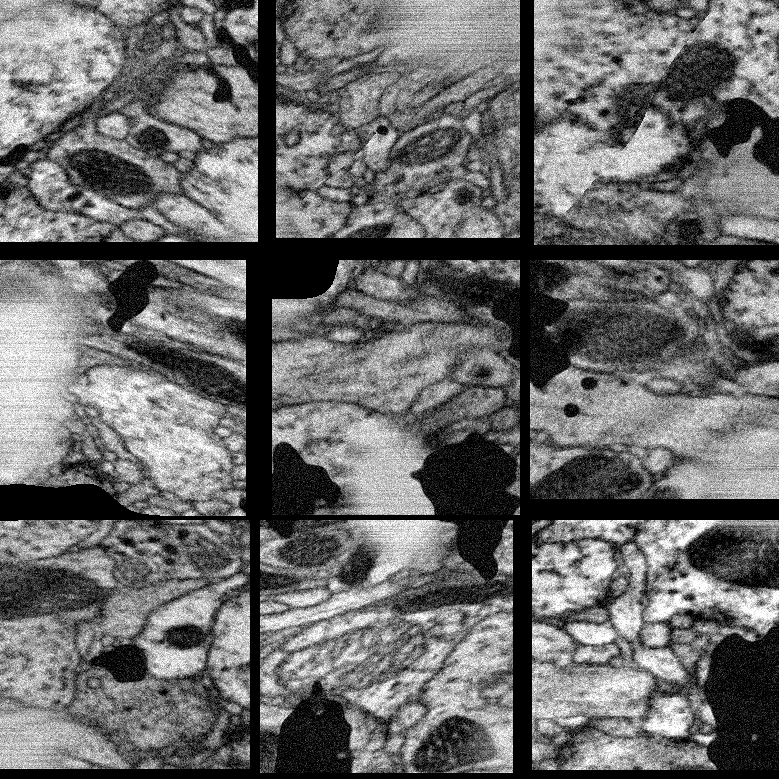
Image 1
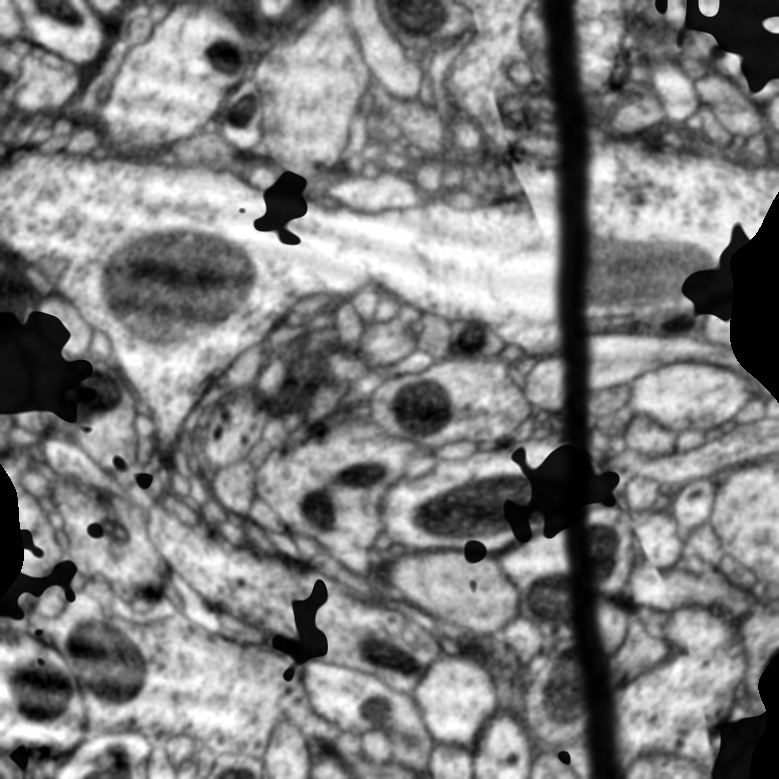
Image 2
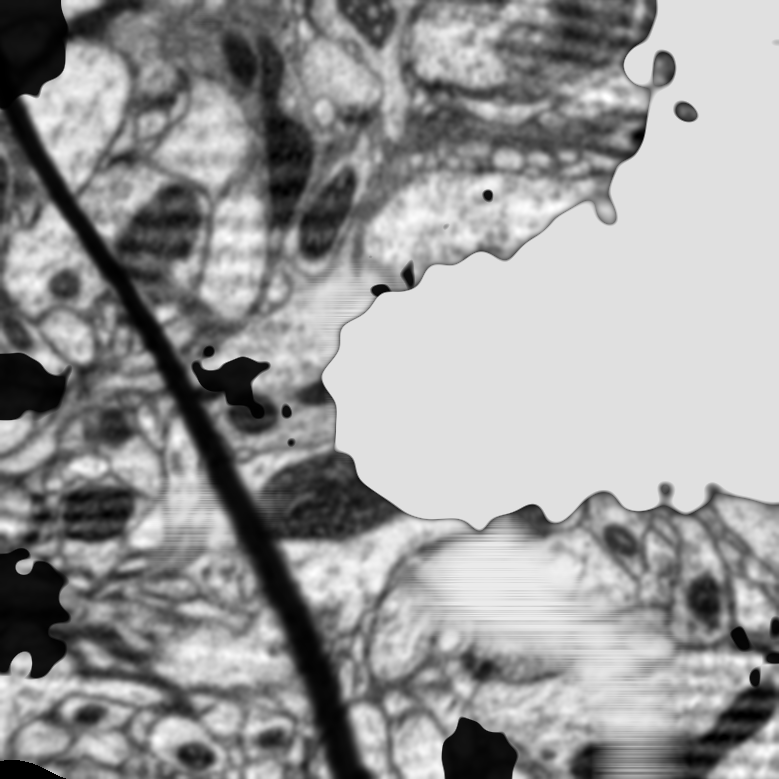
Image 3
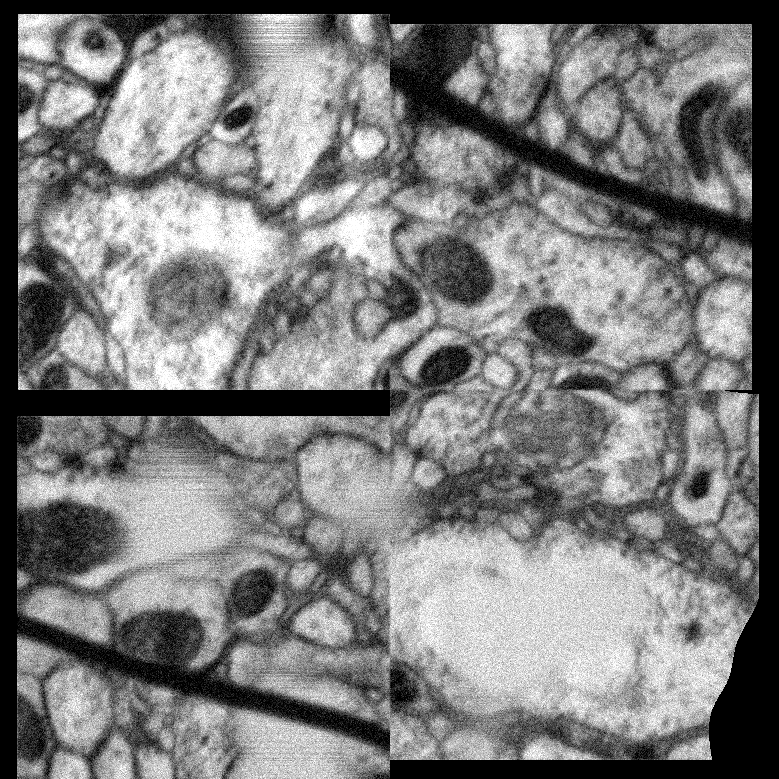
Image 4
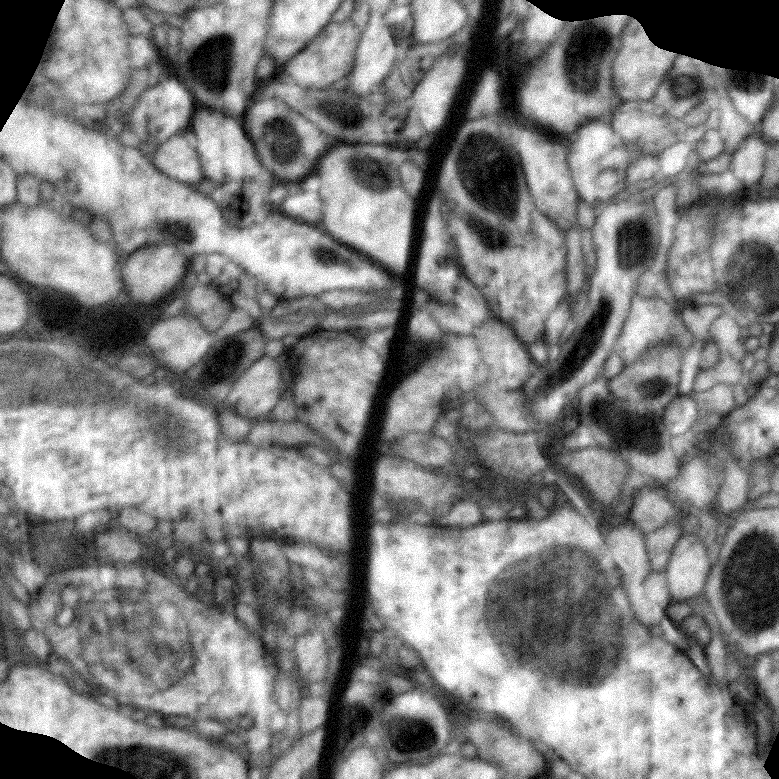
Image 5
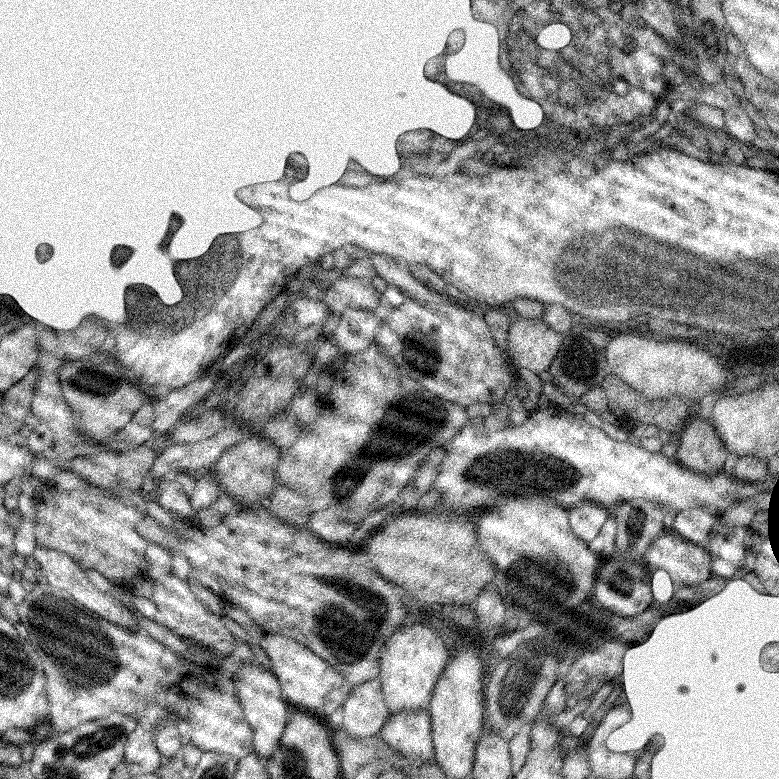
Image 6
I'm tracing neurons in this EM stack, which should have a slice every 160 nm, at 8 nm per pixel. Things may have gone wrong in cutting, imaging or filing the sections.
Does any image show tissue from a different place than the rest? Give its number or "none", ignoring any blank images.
1

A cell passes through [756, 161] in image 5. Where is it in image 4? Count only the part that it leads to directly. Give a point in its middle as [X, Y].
[497, 371]

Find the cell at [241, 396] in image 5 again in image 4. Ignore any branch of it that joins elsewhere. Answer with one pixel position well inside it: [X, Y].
[472, 755]

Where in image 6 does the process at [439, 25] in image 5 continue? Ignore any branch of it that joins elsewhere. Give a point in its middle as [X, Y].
[491, 766]

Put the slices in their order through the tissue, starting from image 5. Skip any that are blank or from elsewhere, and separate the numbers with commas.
5, 6, 2, 4, 3

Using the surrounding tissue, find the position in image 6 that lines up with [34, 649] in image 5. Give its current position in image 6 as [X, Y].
[638, 24]

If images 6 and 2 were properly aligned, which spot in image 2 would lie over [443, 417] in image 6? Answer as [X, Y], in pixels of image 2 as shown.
[443, 457]

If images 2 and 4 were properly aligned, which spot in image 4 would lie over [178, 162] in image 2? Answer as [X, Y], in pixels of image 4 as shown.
[181, 169]

